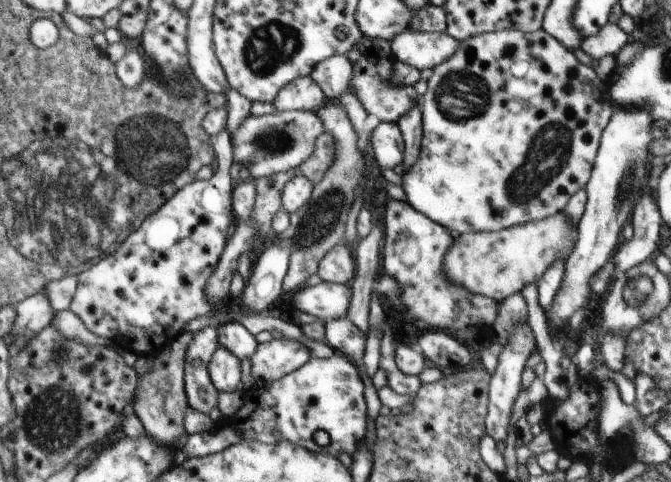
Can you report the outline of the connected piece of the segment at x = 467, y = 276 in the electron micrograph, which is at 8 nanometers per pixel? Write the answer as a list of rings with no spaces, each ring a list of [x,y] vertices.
[[[564,213],[498,232],[462,233],[449,248],[443,271],[455,285],[501,302],[532,283],[538,284],[555,261],[568,259],[575,250],[578,234],[578,224],[571,223]]]

